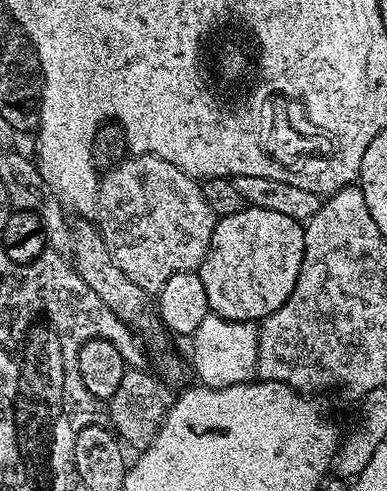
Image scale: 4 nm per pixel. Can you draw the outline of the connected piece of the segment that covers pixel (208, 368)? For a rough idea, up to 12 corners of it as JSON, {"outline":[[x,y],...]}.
{"outline":[[210,313],[196,327],[192,373],[207,389],[258,371],[258,325]]}

